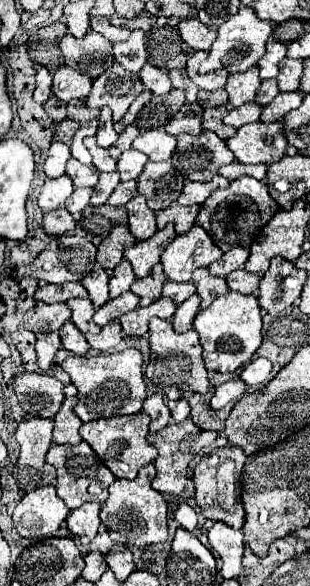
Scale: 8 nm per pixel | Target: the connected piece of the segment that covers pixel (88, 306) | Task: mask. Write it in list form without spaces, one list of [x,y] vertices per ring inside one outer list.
[[[88,297],[84,299],[70,299],[66,303],[72,311],[72,321],[74,325],[82,331],[82,333],[98,333],[100,327],[92,321],[92,315],[94,315],[94,305]]]

